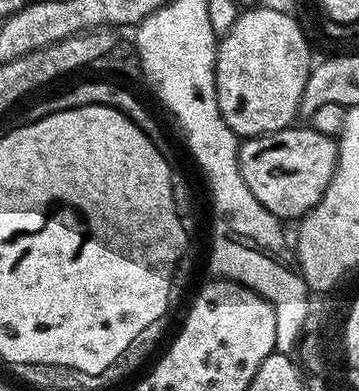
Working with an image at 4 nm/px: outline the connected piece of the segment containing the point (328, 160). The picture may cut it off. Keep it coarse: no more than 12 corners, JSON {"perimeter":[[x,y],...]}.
{"perimeter":[[310,127],[239,142],[250,195],[300,219],[336,170],[337,142]]}

